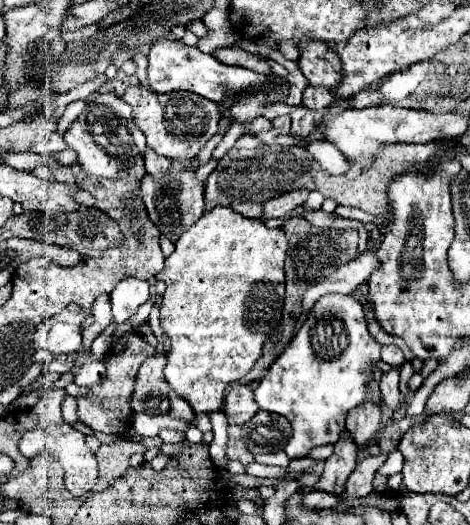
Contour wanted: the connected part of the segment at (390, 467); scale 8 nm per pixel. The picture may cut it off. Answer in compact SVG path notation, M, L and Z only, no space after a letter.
M397 454L397 460L389 460L389 462L385 462L377 472L383 474L383 476L391 476L391 474L401 472L401 468L403 468L403 456Z

